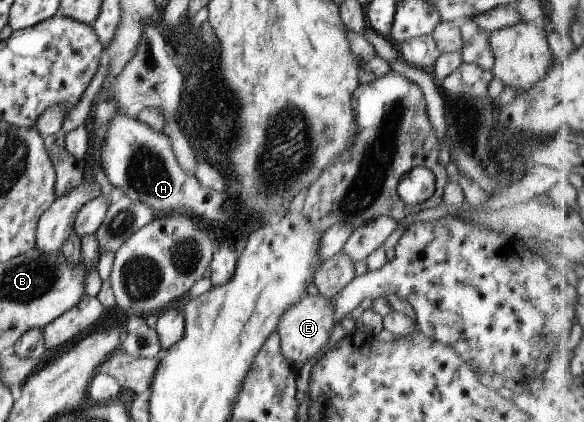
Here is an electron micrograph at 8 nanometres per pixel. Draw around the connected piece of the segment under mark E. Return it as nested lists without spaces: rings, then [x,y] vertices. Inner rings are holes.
[[[306,293],[298,303],[288,307],[288,311],[284,311],[276,329],[281,339],[284,359],[293,368],[297,370],[301,368],[304,363],[327,345],[337,321],[335,311],[336,307],[334,307],[332,299],[324,295],[312,295],[309,293]]]

